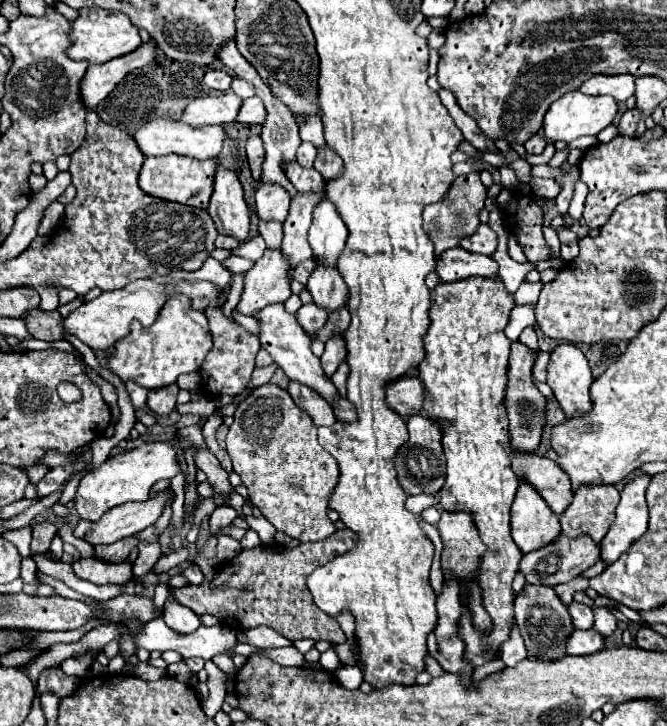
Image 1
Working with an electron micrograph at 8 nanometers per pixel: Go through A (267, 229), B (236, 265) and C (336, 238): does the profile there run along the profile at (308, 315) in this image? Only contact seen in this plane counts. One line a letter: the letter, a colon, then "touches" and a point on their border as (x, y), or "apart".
A: apart
B: apart
C: apart

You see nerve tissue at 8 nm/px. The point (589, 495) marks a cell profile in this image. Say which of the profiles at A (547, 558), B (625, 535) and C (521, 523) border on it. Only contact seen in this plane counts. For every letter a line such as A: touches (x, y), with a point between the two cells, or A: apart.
A: touches (581, 535)
B: touches (613, 519)
C: touches (560, 524)

